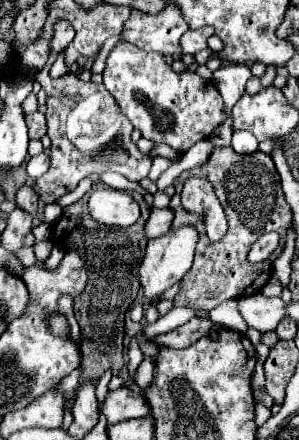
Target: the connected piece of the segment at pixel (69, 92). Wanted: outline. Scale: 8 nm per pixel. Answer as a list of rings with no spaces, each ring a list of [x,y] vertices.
[[[64,19],[57,21],[50,48],[51,52],[45,67],[37,73],[35,81],[47,93],[47,135],[51,139],[51,167],[45,175],[35,179],[35,191],[43,203],[53,203],[57,197],[73,191],[77,183],[91,173],[115,171],[125,175],[129,181],[141,181],[149,173],[151,159],[145,157],[135,141],[131,139],[133,125],[121,113],[119,105],[105,89],[105,85],[83,83],[77,75],[65,75],[53,79],[50,75],[51,64],[69,45],[75,36],[71,24]]]

